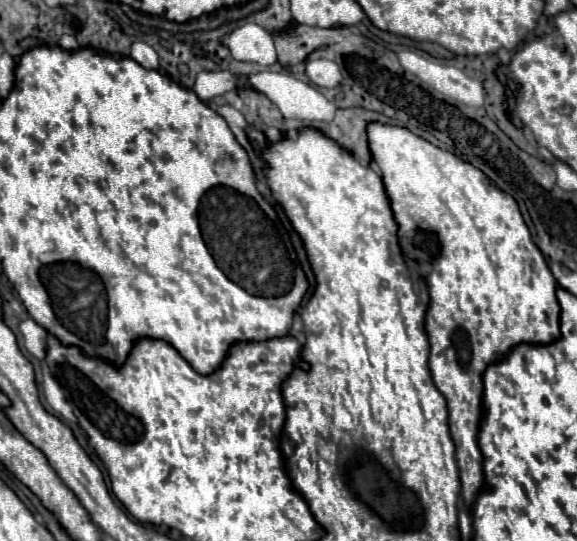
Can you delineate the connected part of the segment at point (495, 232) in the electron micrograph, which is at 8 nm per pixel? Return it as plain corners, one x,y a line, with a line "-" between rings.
370,121
366,127
372,159
382,171
390,209
398,223
398,243
404,257
416,263
430,263
432,271
426,277
430,303
426,311
426,335
430,341
430,373
434,385
448,403
448,425
456,445
456,463
460,471
462,497
472,507
474,497
484,487
482,453
478,449
478,421
482,413
482,373
484,369
504,359
510,347
518,343
552,343
560,337
556,301
556,279
540,249
534,245
530,231
520,215
512,195
488,181
480,169
458,159
454,153
440,149
406,127
384,125

